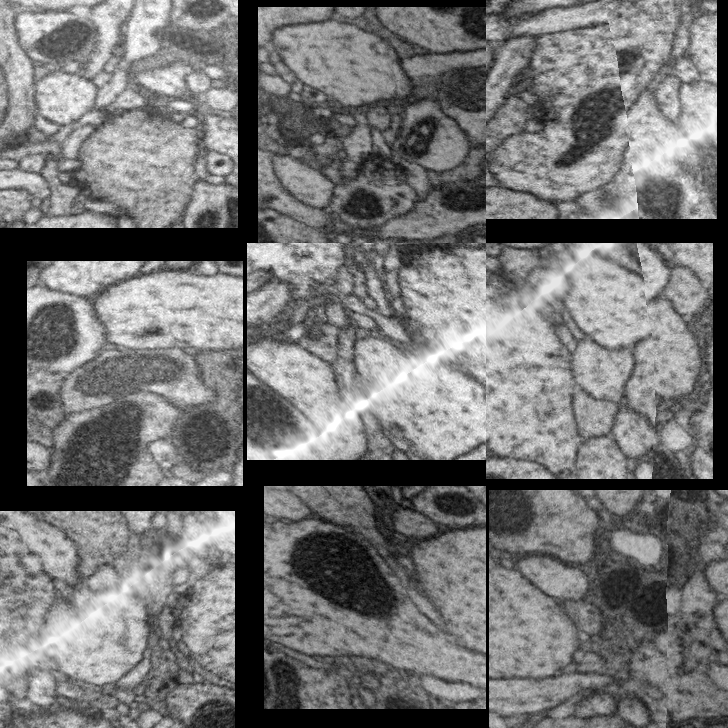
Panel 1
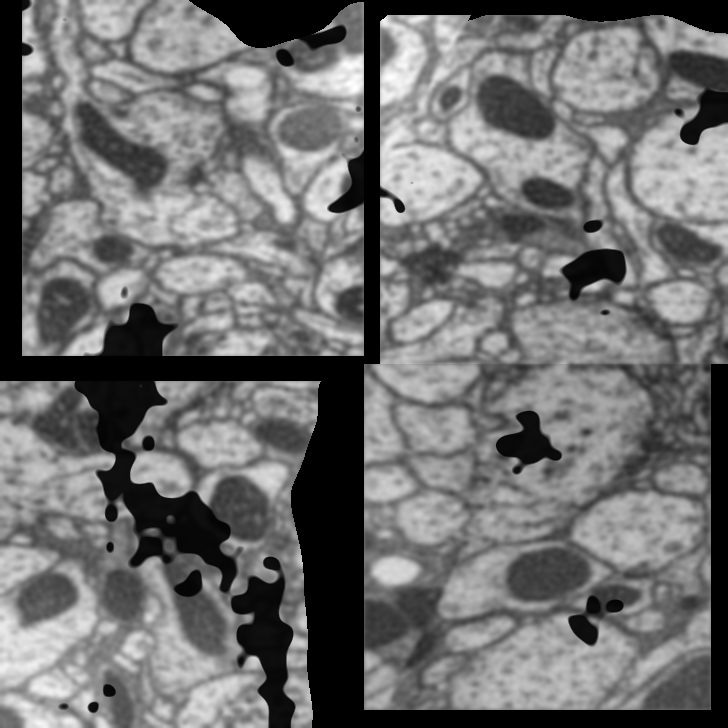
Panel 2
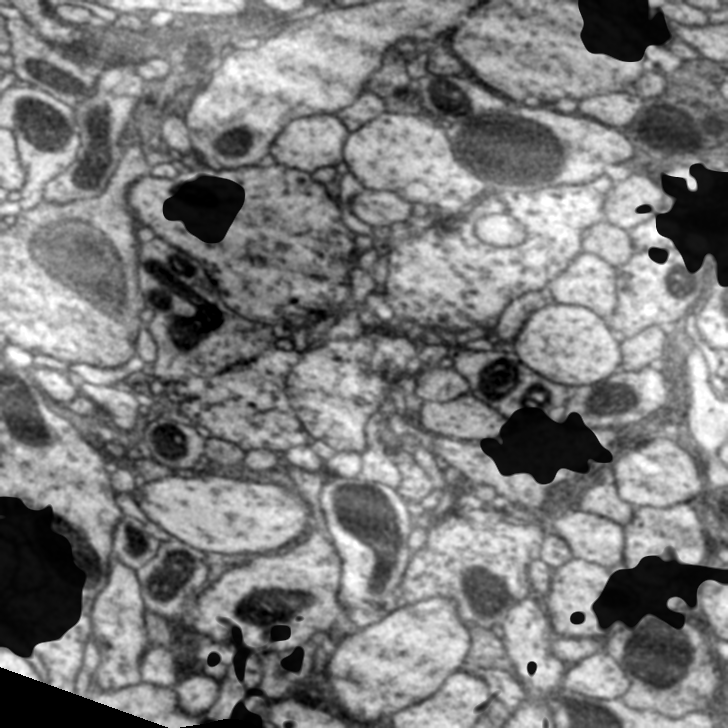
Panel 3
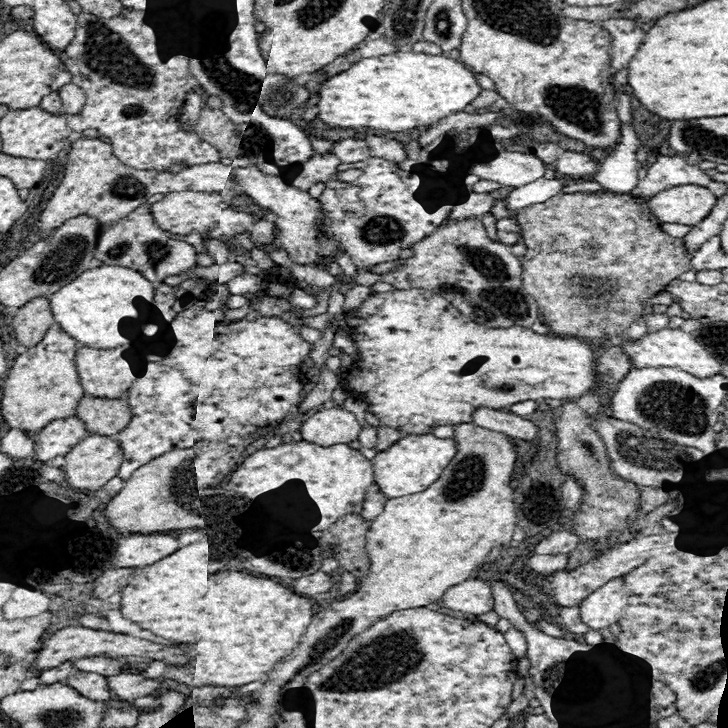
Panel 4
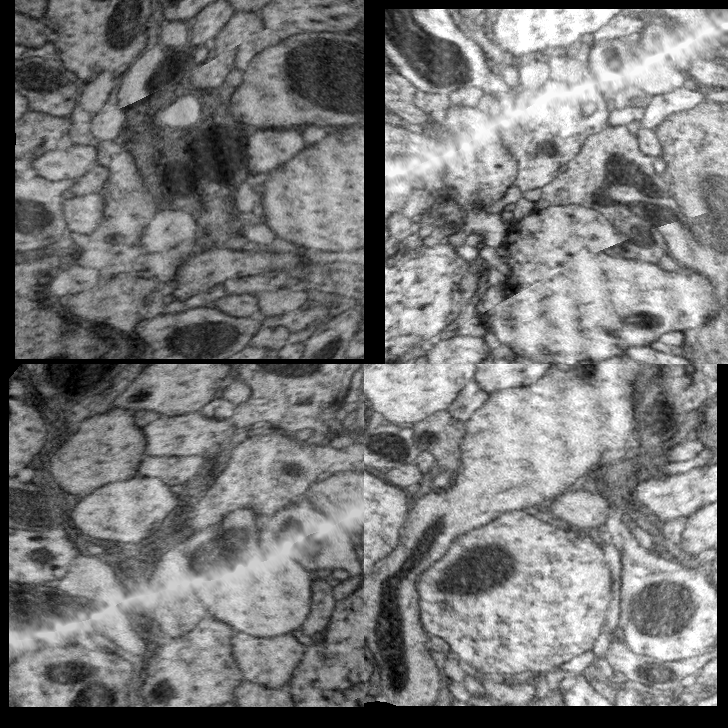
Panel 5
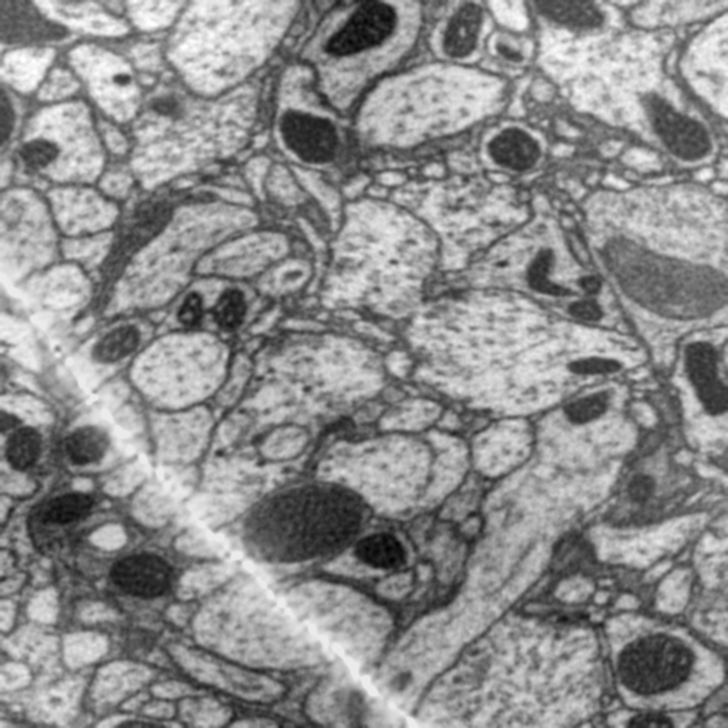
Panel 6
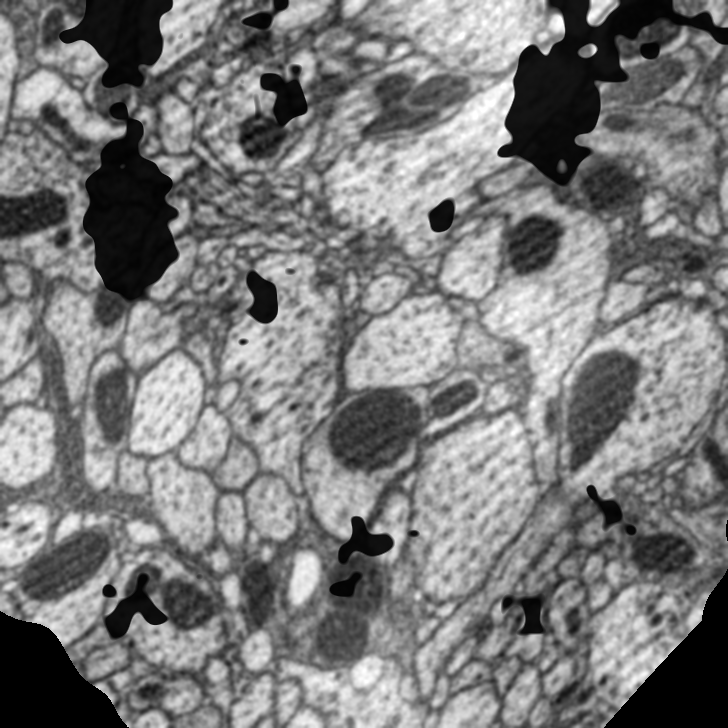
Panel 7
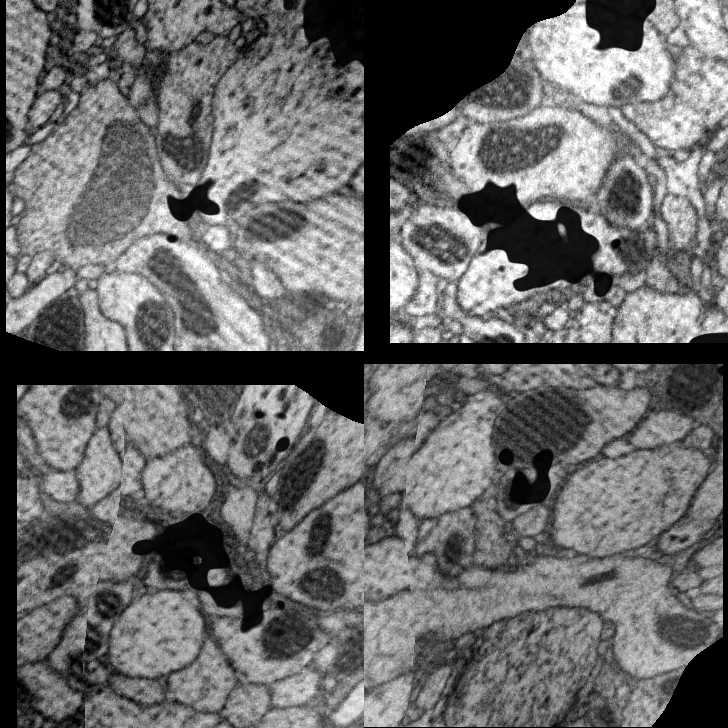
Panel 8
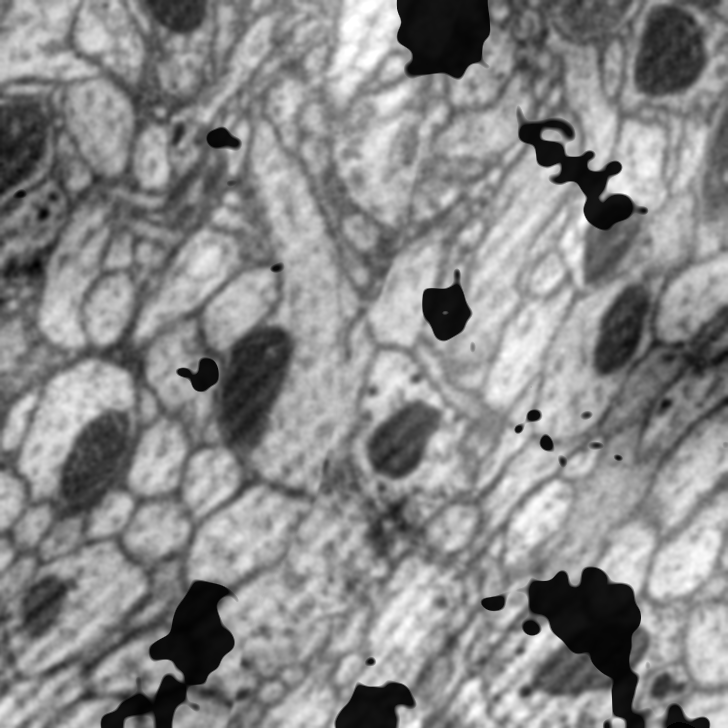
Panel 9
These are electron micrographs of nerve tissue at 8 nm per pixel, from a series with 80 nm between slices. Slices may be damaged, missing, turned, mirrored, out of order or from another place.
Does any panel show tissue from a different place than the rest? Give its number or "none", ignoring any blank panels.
9

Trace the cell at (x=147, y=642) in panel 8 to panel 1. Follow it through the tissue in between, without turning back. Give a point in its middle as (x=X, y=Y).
(x=619, y=308)

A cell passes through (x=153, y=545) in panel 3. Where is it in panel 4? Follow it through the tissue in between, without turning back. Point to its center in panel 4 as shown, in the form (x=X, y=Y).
(x=445, y=21)

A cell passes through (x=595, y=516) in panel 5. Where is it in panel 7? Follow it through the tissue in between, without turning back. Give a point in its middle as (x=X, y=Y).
(x=625, y=297)

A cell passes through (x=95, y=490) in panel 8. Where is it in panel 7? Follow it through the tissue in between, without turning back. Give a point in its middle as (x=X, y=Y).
(x=10, y=337)

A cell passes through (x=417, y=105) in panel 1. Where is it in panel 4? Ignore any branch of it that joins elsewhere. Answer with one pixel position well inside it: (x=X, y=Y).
(x=320, y=168)

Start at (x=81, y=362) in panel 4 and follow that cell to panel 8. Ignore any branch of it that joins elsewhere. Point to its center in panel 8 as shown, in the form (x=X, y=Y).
(x=204, y=685)

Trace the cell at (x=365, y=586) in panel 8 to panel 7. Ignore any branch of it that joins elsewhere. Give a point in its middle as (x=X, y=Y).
(x=469, y=272)

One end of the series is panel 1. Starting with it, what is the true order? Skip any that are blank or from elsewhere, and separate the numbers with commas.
1, 2, 7, 4, 5, 3, 6, 8

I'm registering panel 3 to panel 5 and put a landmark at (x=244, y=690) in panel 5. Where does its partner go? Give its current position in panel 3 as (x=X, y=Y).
(x=617, y=264)

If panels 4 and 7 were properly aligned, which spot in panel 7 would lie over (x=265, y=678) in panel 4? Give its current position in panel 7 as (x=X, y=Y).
(x=541, y=495)

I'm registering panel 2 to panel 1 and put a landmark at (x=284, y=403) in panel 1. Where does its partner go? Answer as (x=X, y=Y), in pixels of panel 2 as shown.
(x=28, y=583)

